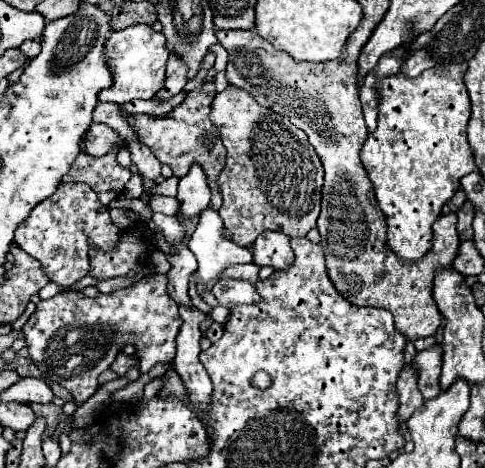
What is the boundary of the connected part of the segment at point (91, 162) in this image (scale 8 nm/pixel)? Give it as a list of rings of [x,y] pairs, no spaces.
[[[119,145],[113,147],[107,155],[93,157],[89,153],[81,153],[79,161],[75,161],[69,173],[63,177],[63,183],[81,181],[87,183],[99,197],[103,205],[109,205],[115,197],[119,197],[125,189],[125,183],[131,177],[131,171],[117,163],[117,153],[121,151]]]

